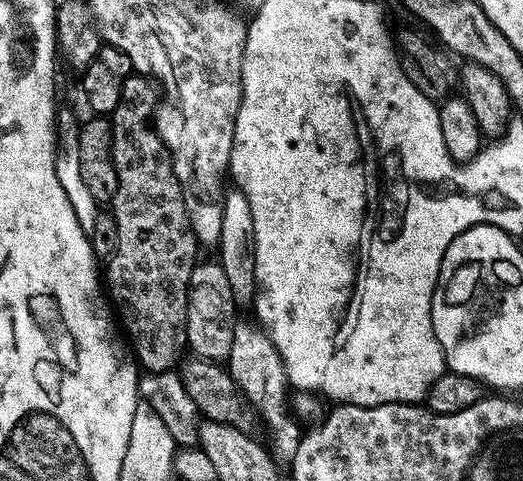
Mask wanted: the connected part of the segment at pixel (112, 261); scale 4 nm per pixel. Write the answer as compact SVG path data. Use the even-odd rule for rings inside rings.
M133 74L122 82L122 98L118 98L118 106L110 113L112 161L118 174L118 190L110 213L117 224L117 242L106 264L106 288L123 331L126 336L128 331L129 338L136 343L134 356L145 373L169 371L181 357L180 351L185 351L186 344L181 338L187 334L187 288L191 270L198 263L196 236L192 233L180 183L172 169L172 156L154 127L157 103L157 85L143 74Z

